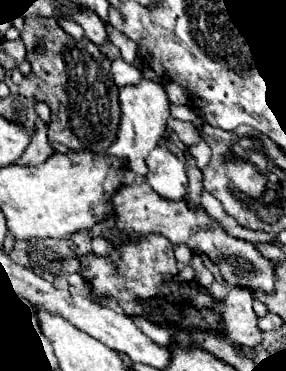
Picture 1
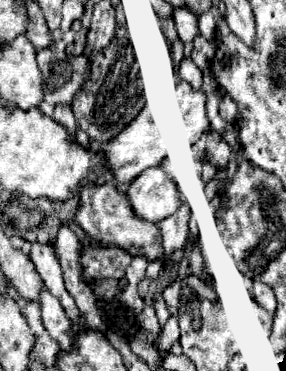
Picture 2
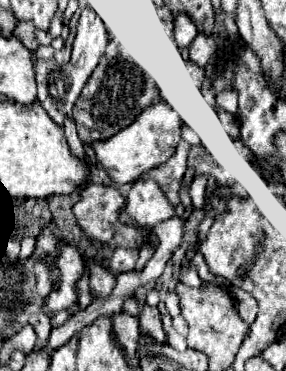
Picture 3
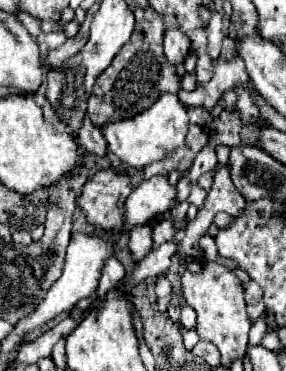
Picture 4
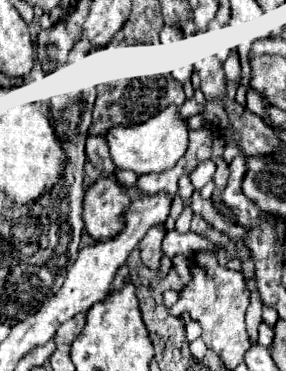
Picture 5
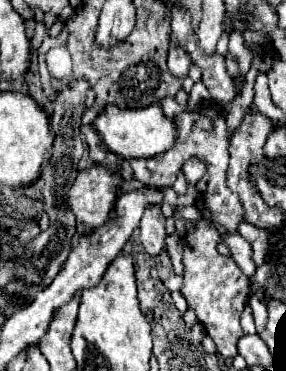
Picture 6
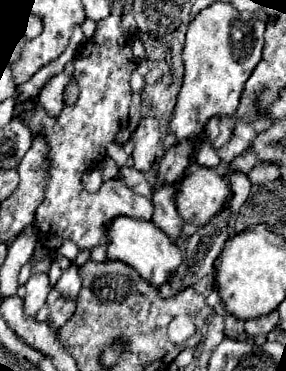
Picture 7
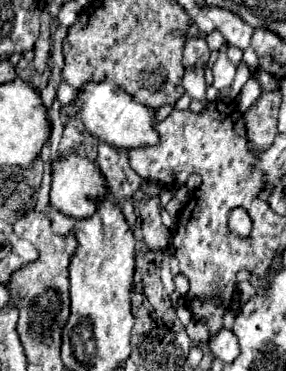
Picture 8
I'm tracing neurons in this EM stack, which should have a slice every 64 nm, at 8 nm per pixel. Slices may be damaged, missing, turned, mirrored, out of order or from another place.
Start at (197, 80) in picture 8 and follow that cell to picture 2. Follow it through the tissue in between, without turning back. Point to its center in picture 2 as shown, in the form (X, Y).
(187, 23)

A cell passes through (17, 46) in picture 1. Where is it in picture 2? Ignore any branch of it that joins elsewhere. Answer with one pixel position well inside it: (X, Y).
(73, 10)

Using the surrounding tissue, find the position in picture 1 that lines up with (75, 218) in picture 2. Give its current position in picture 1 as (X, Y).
(107, 231)

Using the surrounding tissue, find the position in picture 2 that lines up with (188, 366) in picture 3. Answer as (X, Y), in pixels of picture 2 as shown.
(180, 367)

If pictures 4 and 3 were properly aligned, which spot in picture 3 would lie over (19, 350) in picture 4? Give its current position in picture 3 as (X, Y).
(9, 358)

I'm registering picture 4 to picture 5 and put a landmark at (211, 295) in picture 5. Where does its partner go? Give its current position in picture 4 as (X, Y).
(207, 285)

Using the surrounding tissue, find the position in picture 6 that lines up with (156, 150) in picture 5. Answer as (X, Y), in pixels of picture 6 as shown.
(152, 139)

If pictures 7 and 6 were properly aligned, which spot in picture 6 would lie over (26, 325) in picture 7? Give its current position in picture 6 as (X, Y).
(209, 16)

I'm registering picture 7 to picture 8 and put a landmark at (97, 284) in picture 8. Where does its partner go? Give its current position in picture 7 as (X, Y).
(210, 100)

